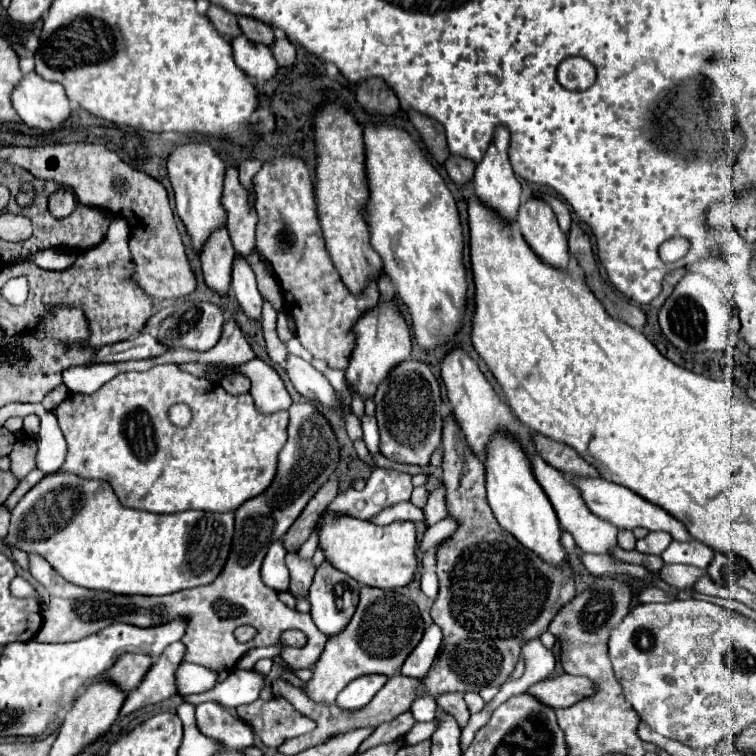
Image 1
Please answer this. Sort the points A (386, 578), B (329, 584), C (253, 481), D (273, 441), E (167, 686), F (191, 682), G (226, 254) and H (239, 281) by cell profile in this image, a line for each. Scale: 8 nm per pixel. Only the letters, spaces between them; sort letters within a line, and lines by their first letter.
A
B
C D
E
F
G
H

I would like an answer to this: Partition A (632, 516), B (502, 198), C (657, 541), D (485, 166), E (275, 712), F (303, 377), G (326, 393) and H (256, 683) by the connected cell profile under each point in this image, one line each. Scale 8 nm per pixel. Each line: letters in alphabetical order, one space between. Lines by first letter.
A
B D
C
E
F G
H

